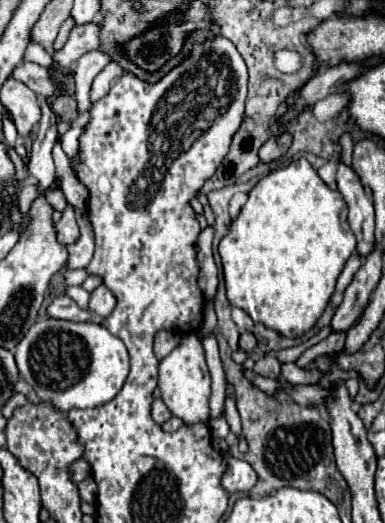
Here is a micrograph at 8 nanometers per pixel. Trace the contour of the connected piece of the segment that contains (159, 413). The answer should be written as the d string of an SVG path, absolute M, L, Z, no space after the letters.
M155 399L155 401L153 401L153 405L151 405L151 417L153 417L153 421L159 423L159 425L171 419L171 417L169 417L169 409L165 409L165 403L163 403L161 399Z

